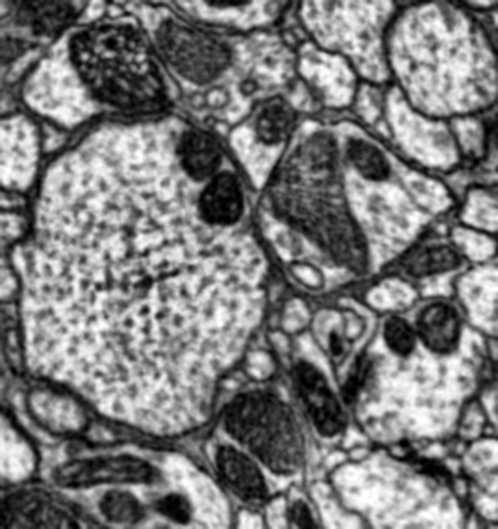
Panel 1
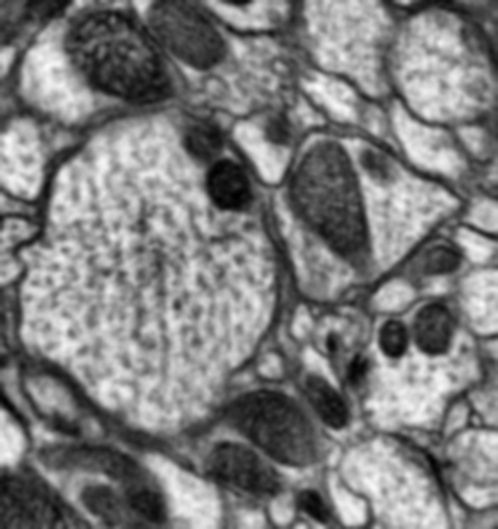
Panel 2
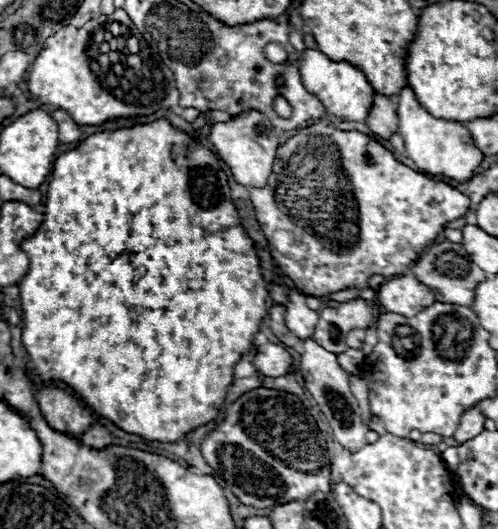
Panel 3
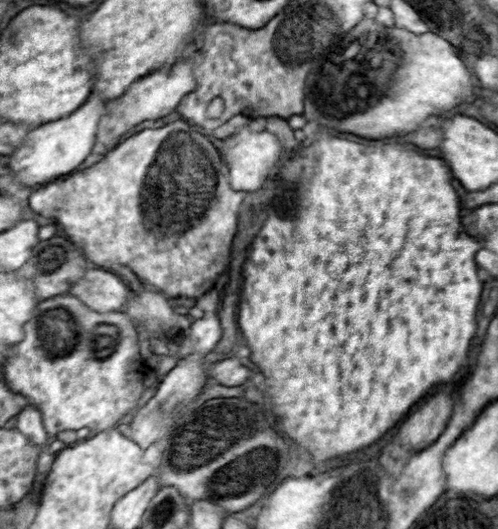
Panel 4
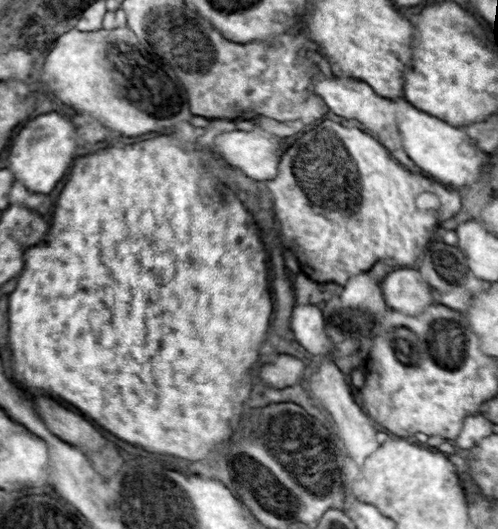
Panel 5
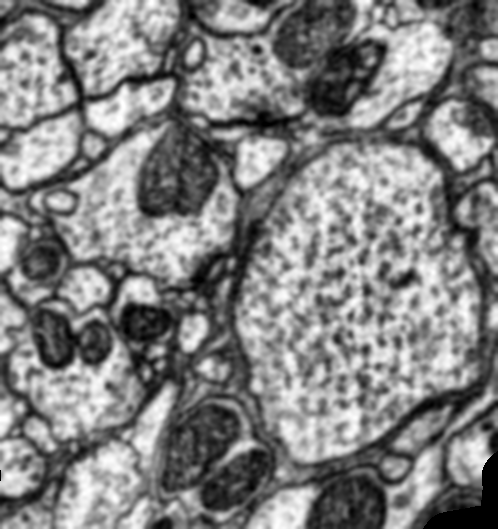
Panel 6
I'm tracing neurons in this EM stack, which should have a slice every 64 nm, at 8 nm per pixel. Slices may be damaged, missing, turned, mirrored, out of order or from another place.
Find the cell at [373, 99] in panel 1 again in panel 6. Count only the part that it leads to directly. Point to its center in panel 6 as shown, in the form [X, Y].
[92, 145]

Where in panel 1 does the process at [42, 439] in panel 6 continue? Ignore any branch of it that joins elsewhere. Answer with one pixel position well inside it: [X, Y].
[473, 420]

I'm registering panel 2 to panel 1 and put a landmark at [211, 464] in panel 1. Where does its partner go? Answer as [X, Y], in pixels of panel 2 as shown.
[198, 461]

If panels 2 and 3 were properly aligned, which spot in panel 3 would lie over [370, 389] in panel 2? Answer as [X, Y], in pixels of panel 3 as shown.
[379, 391]

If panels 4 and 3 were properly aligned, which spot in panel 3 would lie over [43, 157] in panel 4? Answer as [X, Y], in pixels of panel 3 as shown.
[455, 158]

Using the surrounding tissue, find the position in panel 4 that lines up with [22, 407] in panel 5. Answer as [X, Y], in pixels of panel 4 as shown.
[461, 408]

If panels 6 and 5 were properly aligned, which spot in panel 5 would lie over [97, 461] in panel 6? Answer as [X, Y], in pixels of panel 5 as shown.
[417, 460]

